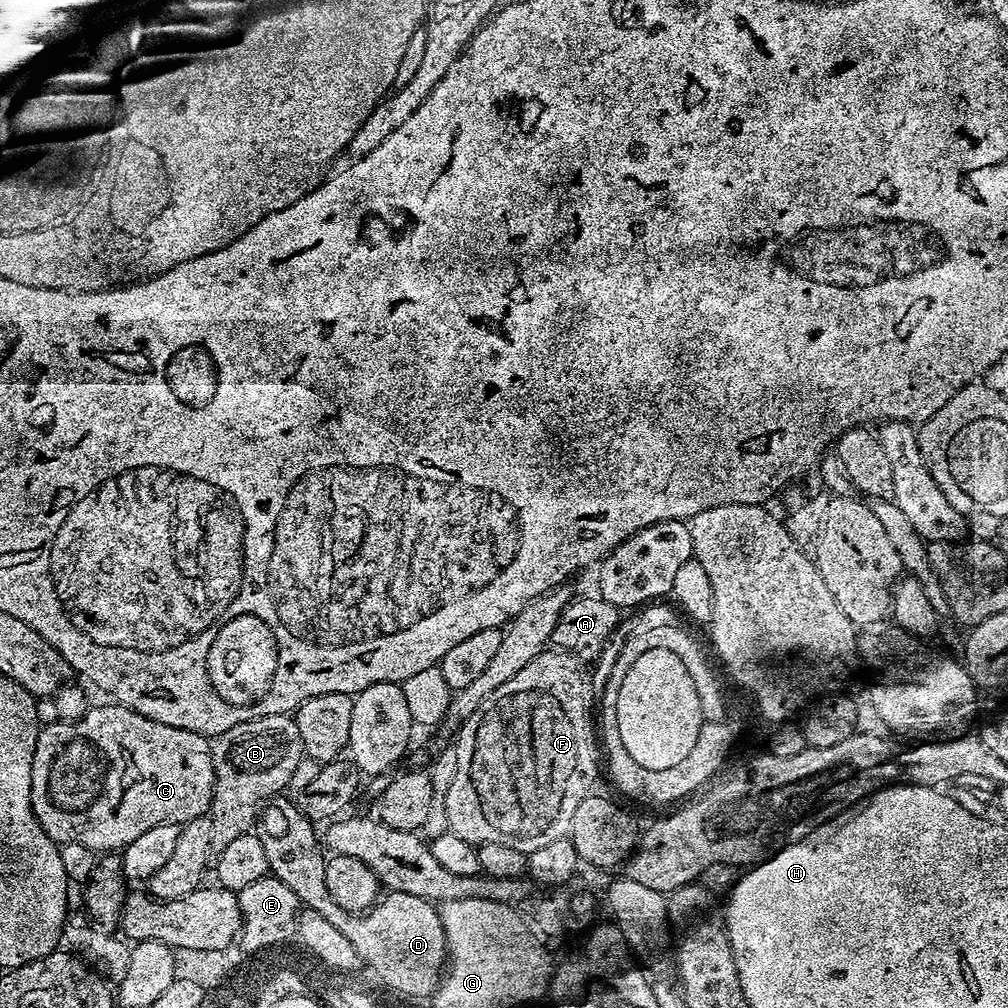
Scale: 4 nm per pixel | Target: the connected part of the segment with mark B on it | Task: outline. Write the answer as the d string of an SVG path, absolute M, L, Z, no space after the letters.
M270 714L262 718L254 718L250 722L235 724L230 730L215 737L211 741L212 761L214 762L214 790L212 791L212 807L210 815L214 826L212 842L213 853L220 853L234 842L234 838L247 836L253 831L258 817L265 804L279 797L280 792L296 776L300 768L300 760L305 759L302 746L302 734L298 734L298 726L291 715Z

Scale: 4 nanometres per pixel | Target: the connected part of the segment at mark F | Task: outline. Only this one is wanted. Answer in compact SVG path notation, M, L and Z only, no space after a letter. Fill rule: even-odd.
M545 650L539 652L510 682L502 682L494 694L490 694L470 714L470 718L460 725L455 733L454 747L458 758L458 770L454 770L454 782L450 782L450 790L443 793L442 807L444 816L448 820L448 827L458 838L466 838L466 842L477 846L482 844L501 844L510 846L522 853L538 850L538 846L547 846L549 842L558 842L571 833L574 810L578 810L578 802L582 802L593 791L596 784L596 763L601 763L602 756L598 751L598 732L594 727L594 695L591 688L590 668L585 661L574 655L573 652L563 650Z

